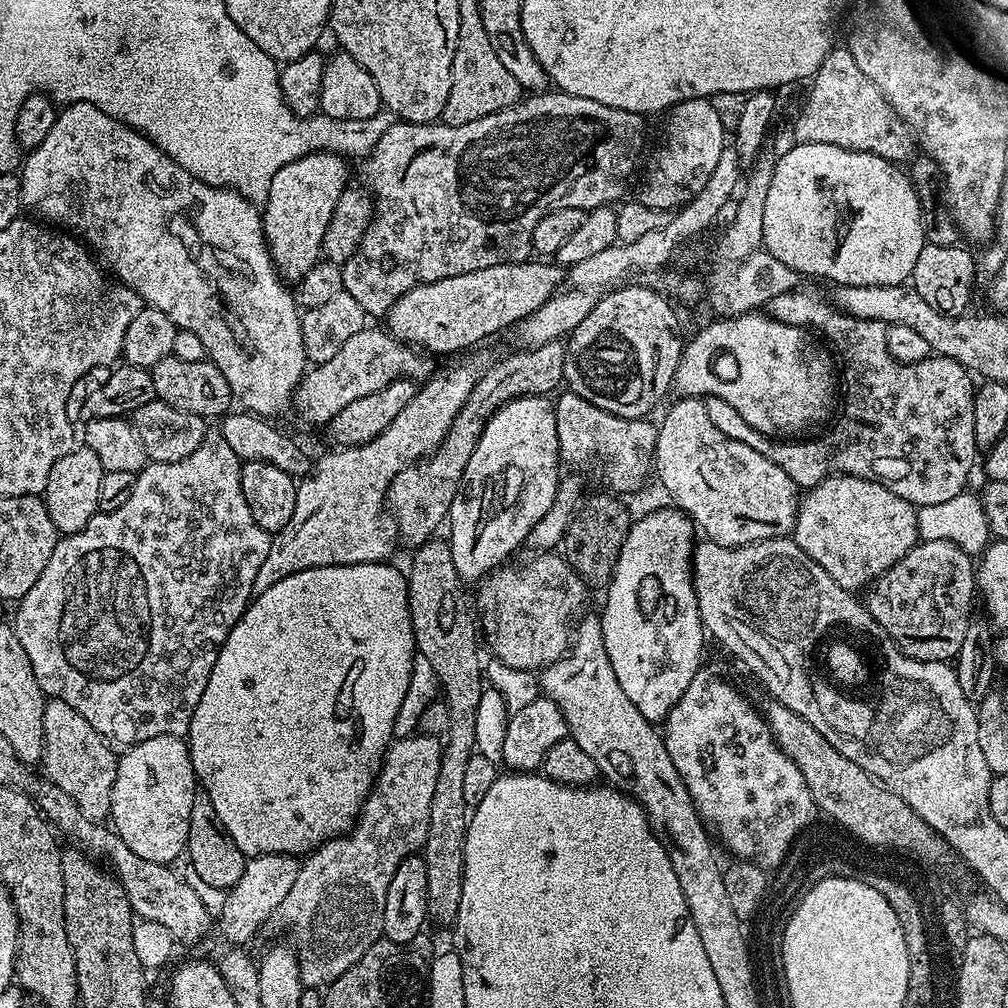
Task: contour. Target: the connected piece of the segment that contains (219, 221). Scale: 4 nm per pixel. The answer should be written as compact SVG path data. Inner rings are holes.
M69 104L57 115L54 130L46 134L44 141L27 156L28 161L19 169L18 175L22 186L22 202L27 211L35 214L41 221L64 230L75 230L90 245L91 251L98 254L99 259L112 267L111 275L121 284L125 284L131 292L135 292L149 308L156 308L174 322L181 332L198 334L198 342L202 342L207 359L222 370L222 378L230 386L233 397L241 409L257 416L274 418L291 409L294 404L294 393L306 371L306 357L302 346L301 313L298 311L295 295L289 285L281 280L279 272L272 264L268 253L268 244L264 240L264 221L257 205L242 198L229 188L215 188L201 180L195 180L178 162L174 162L161 148L150 143L141 132L127 128L122 122L110 118L102 110L89 104Z

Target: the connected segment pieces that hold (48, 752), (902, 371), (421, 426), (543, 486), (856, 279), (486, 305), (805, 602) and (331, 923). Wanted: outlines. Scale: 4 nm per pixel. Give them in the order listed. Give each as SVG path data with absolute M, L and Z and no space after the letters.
M49 699L45 703L42 714L42 738L44 751L40 756L39 763L42 767L44 766L42 768L43 775L48 777L50 782L54 782L55 786L60 786L62 790L66 790L66 793L70 794L73 803L78 806L78 810L86 818L97 822L107 821L112 810L112 787L116 777L117 753L113 752L112 747L99 736L94 730L94 726L90 726L90 722L86 722L86 718L82 718L82 714L78 714L78 710L74 710L74 706L61 700Z
M804 291L780 294L766 306L766 312L769 317L786 326L802 328L815 334L834 353L838 361L838 384L842 389L842 403L835 417L836 425L834 420L827 429L829 432L821 440L812 440L809 444L781 442L759 434L745 435L744 444L750 446L750 450L758 450L762 458L770 458L774 466L782 466L782 470L786 470L793 482L804 490L821 484L829 476L857 476L863 480L877 480L886 486L886 490L898 494L898 498L906 498L906 502L913 506L934 506L934 502L946 502L965 491L967 484L964 483L978 456L972 405L974 383L968 369L957 360L935 354L929 354L925 360L913 364L900 364L888 353L886 334L889 325L877 320L847 316L844 312L836 311L827 299L819 300Z
M460 364L453 372L429 377L417 387L414 398L395 415L390 426L382 430L378 438L357 448L337 447L332 450L336 452L328 452L320 461L316 460L309 474L297 483L294 514L290 517L290 522L286 522L286 526L282 526L282 530L272 536L270 554L266 554L266 562L262 562L258 578L254 578L253 593L270 590L274 582L282 582L282 578L290 578L290 574L298 574L302 570L318 566L378 564L387 561L392 552L392 540L394 544L389 525L388 528L384 525L388 487L403 468L423 460L425 456L435 452L438 445L444 441L454 418L458 418L458 410L462 410L462 406L470 398L470 392L480 381L480 373L479 367Z
M523 396L511 400L489 418L482 430L482 438L478 438L478 446L474 446L474 454L470 454L470 462L466 462L466 474L462 474L460 489L450 513L453 523L450 543L454 566L461 581L483 581L509 559L507 556L511 552L519 550L520 543L523 545L527 541L542 514L546 514L554 502L562 479L560 468L562 461L556 429L556 406L548 396Z
M793 143L792 149L783 157L777 159L776 164L780 168L780 176L776 179L776 212L772 212L772 200L766 200L768 212L768 232L764 236L763 247L778 262L793 268L801 277L821 276L824 280L833 280L836 286L894 286L901 287L911 277L914 266L918 262L918 254L922 254L926 237L924 228L920 225L920 204L916 201L916 194L908 185L904 176L895 172L893 165L886 160L879 160L877 156L871 156L865 152L847 152L844 148L835 148L825 144L798 144Z
M525 262L523 264L499 264L498 266L486 266L486 270L474 270L470 274L458 274L454 278L444 278L438 282L432 282L430 284L420 284L419 287L407 292L394 304L386 317L387 331L391 334L393 339L399 340L401 343L406 343L410 346L421 346L422 344L427 353L438 352L442 356L448 356L451 352L460 352L463 348L472 348L475 344L483 342L487 336L492 336L495 332L500 332L503 328L508 328L511 324L519 325L521 322L533 316L539 308L542 307L547 300L551 299L554 293L561 287L560 284L560 272L561 269L552 262L536 262L540 264L532 264L533 262Z
M791 538L740 544L737 548L722 546L709 539L703 543L697 543L692 554L692 585L704 624L724 620L724 628L732 628L728 620L736 620L736 612L740 612L740 616L756 620L756 628L764 628L764 632L772 632L772 636L780 636L780 640L796 640L796 644L808 644L812 636L841 624L850 626L853 632L876 634L881 631L865 605L859 599L856 601L849 589L838 586L838 582L834 582L834 578L830 578L830 574L826 574L826 570L822 570L822 566L810 559Z
M413 734L393 739L352 831L327 840L303 857L298 878L294 878L290 894L282 898L278 916L284 919L289 934L293 936L291 939L300 957L300 977L305 988L320 990L342 978L342 974L346 974L346 970L350 970L350 966L354 966L354 962L358 962L358 958L383 937L390 878L394 878L394 870L398 870L407 856L415 856L423 849L428 837L430 802L434 802L434 790L438 786L441 755L442 744L435 736Z

